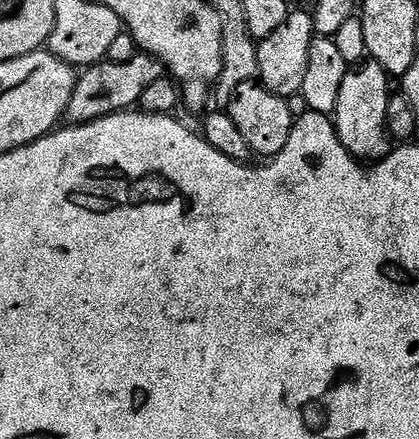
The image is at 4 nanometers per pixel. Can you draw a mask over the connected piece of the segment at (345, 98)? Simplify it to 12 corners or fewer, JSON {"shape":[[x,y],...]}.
{"shape":[[373,59],[351,64],[332,116],[340,144],[379,161],[390,77]]}

